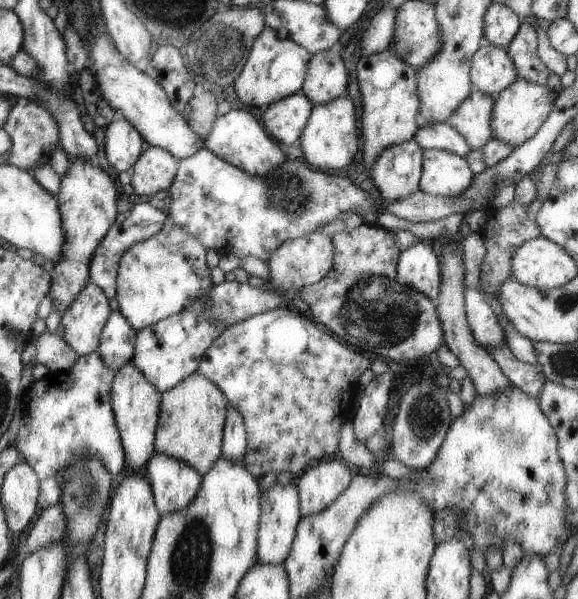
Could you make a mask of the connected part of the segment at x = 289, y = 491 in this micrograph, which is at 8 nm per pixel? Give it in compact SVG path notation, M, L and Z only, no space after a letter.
M275 481L266 492L260 494L259 502L258 535L255 545L256 558L261 563L282 563L288 555L296 526L301 518L296 486L291 483L278 484Z

